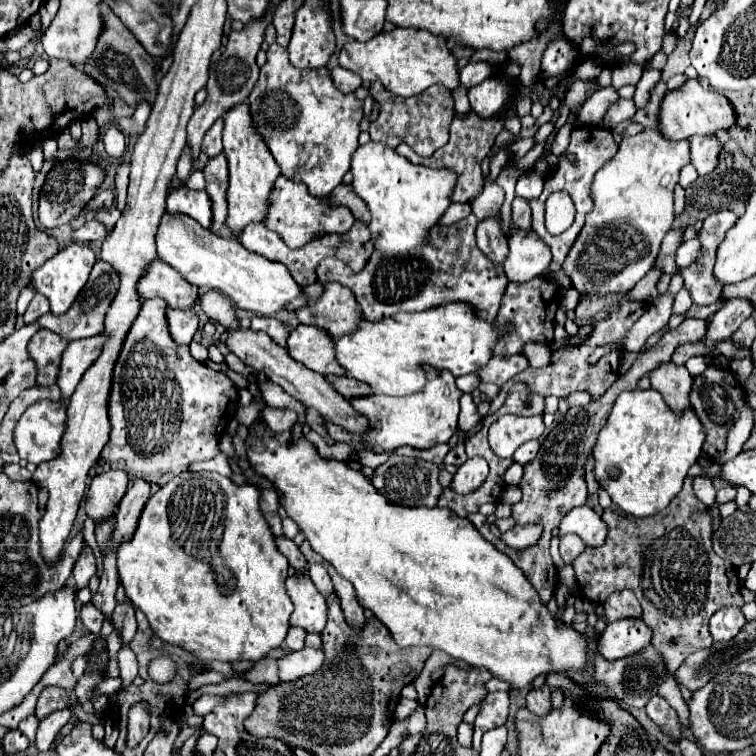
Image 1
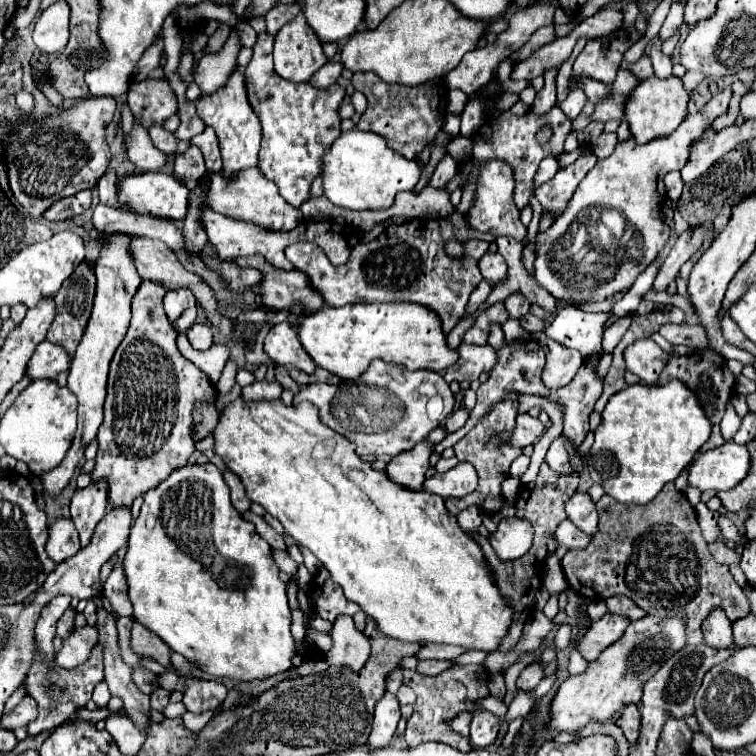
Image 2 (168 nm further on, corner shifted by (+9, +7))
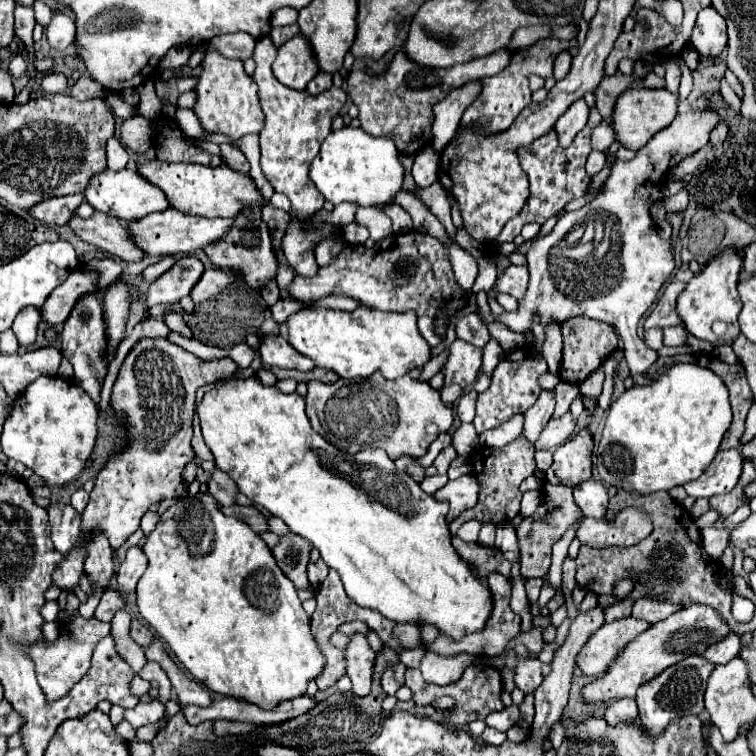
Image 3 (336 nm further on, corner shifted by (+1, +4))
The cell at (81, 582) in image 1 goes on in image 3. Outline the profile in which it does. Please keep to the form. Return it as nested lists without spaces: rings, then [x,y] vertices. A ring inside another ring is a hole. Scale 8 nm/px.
[[[51,504],[47,508],[49,524],[51,524],[51,540],[55,550],[67,556],[71,550],[79,548],[83,542],[83,528],[81,528],[81,514],[73,510],[69,504]]]

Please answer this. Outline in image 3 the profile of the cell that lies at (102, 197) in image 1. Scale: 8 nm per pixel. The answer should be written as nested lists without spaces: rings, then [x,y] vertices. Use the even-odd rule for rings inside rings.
[[[83,194],[51,198],[51,200],[43,200],[43,204],[37,204],[35,208],[31,208],[29,214],[47,226],[63,226],[63,224],[69,224],[69,220],[73,218],[73,214],[81,202],[85,202]]]

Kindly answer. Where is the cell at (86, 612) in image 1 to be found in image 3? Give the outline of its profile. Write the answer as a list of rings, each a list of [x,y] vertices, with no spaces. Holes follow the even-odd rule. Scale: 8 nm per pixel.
[[[105,590],[101,596],[101,602],[95,610],[95,618],[103,620],[103,622],[111,622],[113,614],[121,608],[123,608],[123,598],[119,596],[119,592],[117,590]]]

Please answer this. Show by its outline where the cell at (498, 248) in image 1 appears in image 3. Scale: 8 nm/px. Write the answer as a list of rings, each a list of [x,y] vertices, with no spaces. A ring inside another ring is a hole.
[[[507,266],[503,270],[503,274],[497,278],[495,286],[487,292],[489,298],[497,298],[497,294],[511,294],[517,300],[521,300],[527,292],[527,284],[529,284],[529,272],[527,266]]]

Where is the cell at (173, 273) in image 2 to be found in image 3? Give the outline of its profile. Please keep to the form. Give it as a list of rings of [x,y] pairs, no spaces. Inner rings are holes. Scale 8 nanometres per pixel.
[[[95,212],[87,220],[73,216],[69,226],[85,242],[89,242],[89,244],[101,248],[103,252],[117,256],[125,262],[141,262],[147,256],[135,244],[127,224],[121,220],[115,220],[115,216],[107,216],[103,212]]]

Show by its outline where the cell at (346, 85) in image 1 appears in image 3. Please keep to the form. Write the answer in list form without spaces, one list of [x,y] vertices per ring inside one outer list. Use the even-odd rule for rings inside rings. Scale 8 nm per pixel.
[[[319,72],[307,86],[307,92],[311,94],[321,94],[325,90],[329,90],[333,86],[333,76],[327,74],[327,72]]]

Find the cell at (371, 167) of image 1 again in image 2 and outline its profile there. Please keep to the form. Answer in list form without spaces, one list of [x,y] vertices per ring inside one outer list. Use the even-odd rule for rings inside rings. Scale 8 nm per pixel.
[[[357,127],[343,131],[327,153],[323,153],[321,163],[323,195],[345,209],[387,209],[393,205],[395,195],[399,191],[411,191],[421,175],[417,161],[399,157],[399,153],[385,145],[383,137]]]

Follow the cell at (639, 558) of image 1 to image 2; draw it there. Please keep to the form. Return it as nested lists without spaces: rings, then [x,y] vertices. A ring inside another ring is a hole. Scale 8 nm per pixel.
[[[667,483],[659,491],[655,501],[649,501],[647,505],[623,505],[603,495],[597,501],[597,511],[599,531],[593,535],[591,543],[585,549],[569,549],[561,559],[569,589],[573,589],[579,597],[585,595],[589,601],[595,601],[609,599],[613,595],[625,595],[651,615],[687,617],[687,643],[691,645],[699,645],[703,641],[701,623],[711,613],[711,609],[721,607],[723,611],[727,611],[727,617],[731,621],[747,617],[751,609],[745,591],[735,583],[729,567],[713,559],[697,525],[695,509],[689,505],[687,497],[673,487],[673,483]]]

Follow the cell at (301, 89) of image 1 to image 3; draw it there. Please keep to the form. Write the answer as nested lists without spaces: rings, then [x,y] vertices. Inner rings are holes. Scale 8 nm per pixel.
[[[263,36],[263,40],[257,40],[253,60],[257,64],[255,68],[255,82],[259,86],[259,102],[265,112],[265,128],[261,130],[261,168],[269,184],[275,188],[275,192],[285,194],[291,200],[291,222],[285,232],[283,240],[283,250],[289,260],[289,264],[295,268],[297,274],[301,276],[313,276],[317,272],[317,262],[313,254],[313,246],[337,232],[333,226],[313,224],[311,217],[323,208],[323,194],[311,184],[309,178],[309,168],[313,158],[319,154],[319,148],[323,140],[331,134],[331,122],[335,116],[339,116],[341,106],[347,100],[347,94],[343,88],[331,86],[327,92],[311,96],[305,90],[293,90],[283,86],[275,76],[273,76],[273,62],[277,56],[277,46],[269,36]]]

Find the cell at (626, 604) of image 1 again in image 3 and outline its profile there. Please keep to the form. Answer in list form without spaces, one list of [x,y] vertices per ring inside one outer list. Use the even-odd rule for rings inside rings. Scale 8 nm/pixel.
[[[635,600],[633,604],[633,610],[631,610],[631,616],[633,618],[641,618],[641,620],[647,620],[649,624],[653,622],[659,622],[667,616],[671,616],[673,612],[677,612],[681,606],[675,606],[675,604],[667,604],[667,602],[653,602],[653,600]]]

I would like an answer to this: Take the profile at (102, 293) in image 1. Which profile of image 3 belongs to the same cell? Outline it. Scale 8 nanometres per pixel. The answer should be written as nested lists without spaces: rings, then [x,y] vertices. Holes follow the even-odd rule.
[[[85,294],[77,300],[75,308],[71,310],[69,318],[63,324],[59,344],[61,344],[63,356],[75,368],[75,382],[87,394],[91,394],[95,402],[99,402],[99,392],[101,392],[103,378],[107,374],[109,360],[105,358],[105,324],[103,324],[103,310],[101,310],[101,302],[97,294]]]

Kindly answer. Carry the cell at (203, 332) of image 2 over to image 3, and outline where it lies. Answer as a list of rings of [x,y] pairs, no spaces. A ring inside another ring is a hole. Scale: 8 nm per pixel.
[[[169,312],[167,316],[165,316],[165,324],[173,330],[173,332],[177,332],[177,334],[181,334],[181,336],[185,336],[185,338],[193,338],[191,334],[191,328],[183,322],[183,318],[179,318],[179,316],[173,316],[173,312]]]

